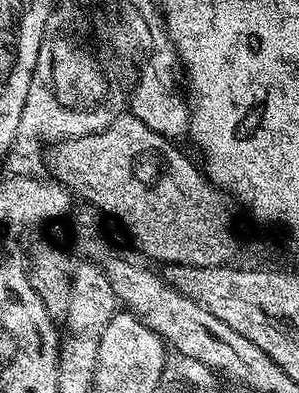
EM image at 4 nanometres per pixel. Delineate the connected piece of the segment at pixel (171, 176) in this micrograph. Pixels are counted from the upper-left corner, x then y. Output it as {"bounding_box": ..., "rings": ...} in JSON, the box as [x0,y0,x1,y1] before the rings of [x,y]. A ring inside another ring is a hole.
{"bounding_box":[47,111,267,269],"rings":[[[123,111],[123,114],[121,114],[120,117],[118,114],[117,119],[112,120],[109,128],[102,133],[94,133],[93,135],[85,135],[84,137],[76,137],[74,141],[60,141],[58,143],[52,144],[50,146],[50,148],[48,148],[51,150],[49,150],[47,153],[47,165],[49,168],[51,168],[50,176],[52,178],[54,178],[54,180],[60,181],[60,183],[62,183],[62,185],[65,186],[66,189],[70,189],[72,194],[74,194],[74,196],[76,198],[84,197],[84,199],[88,201],[88,203],[86,203],[86,204],[88,206],[94,207],[96,210],[98,210],[98,212],[100,214],[108,213],[109,216],[116,217],[116,219],[119,220],[121,224],[123,224],[124,231],[127,232],[129,236],[131,236],[132,242],[130,241],[130,244],[132,246],[134,246],[134,248],[136,250],[138,250],[138,252],[142,253],[144,257],[150,259],[152,262],[163,261],[162,264],[164,266],[168,266],[168,265],[196,265],[197,267],[221,267],[222,265],[232,265],[232,267],[234,269],[257,269],[257,268],[260,268],[260,266],[262,266],[264,264],[264,262],[266,262],[263,260],[266,259],[267,253],[265,250],[263,250],[263,245],[261,242],[259,242],[259,241],[242,241],[242,239],[239,238],[239,233],[237,230],[235,230],[235,209],[237,210],[236,202],[234,200],[232,200],[232,198],[230,196],[228,196],[228,194],[224,193],[222,189],[212,185],[211,182],[207,180],[206,176],[204,176],[204,174],[201,172],[200,166],[198,164],[196,164],[197,166],[195,166],[194,163],[191,162],[189,158],[182,157],[182,155],[179,154],[178,151],[175,150],[174,147],[171,145],[174,145],[174,144],[172,144],[172,142],[170,140],[168,140],[168,138],[163,137],[157,131],[153,131],[152,129],[147,129],[145,127],[145,123],[141,123],[141,119],[137,119],[135,116],[133,116],[133,114],[131,112]]]}

